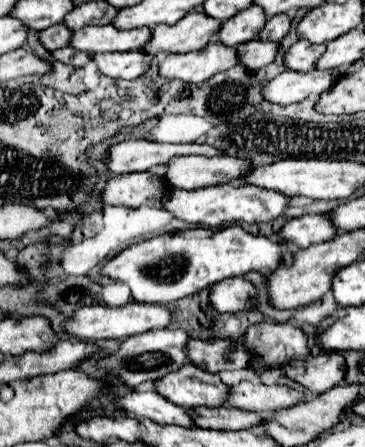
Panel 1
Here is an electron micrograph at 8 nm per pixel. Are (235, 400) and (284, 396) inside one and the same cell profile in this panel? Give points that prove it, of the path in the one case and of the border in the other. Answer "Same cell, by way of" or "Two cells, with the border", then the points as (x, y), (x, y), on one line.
Same cell, by way of (259, 398)

